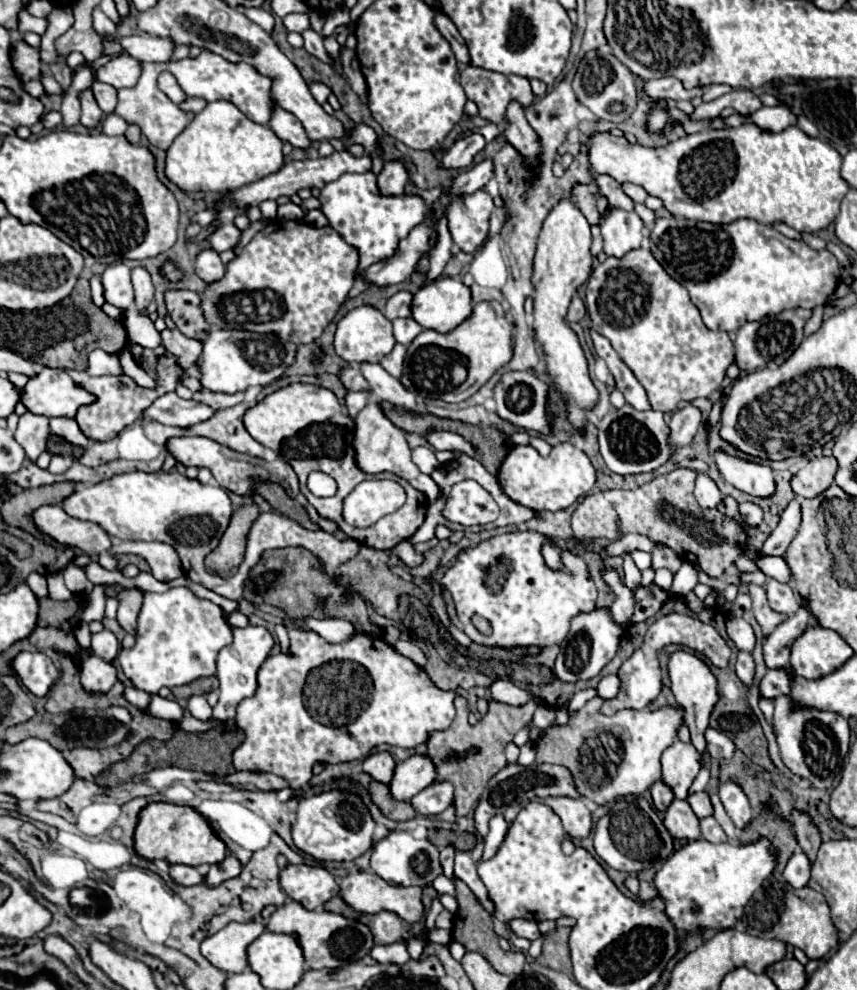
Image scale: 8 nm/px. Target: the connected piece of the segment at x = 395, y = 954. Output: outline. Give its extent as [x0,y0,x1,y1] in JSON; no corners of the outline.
[369,942,411,964]

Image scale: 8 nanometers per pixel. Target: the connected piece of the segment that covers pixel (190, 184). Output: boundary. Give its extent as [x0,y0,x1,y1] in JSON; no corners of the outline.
[165,102,283,192]

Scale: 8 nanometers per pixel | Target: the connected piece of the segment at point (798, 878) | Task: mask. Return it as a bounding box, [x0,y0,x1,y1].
[783,850,811,888]

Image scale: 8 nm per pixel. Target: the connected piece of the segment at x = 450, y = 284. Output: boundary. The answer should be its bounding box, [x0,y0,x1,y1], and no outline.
[411,278,471,334]

